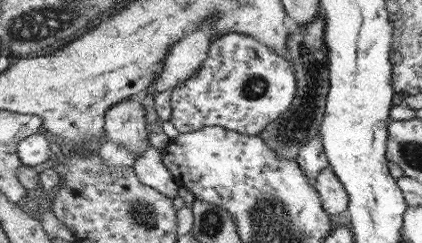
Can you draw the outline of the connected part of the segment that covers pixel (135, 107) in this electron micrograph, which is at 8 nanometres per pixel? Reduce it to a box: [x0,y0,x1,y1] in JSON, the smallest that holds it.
[104,97,150,159]

